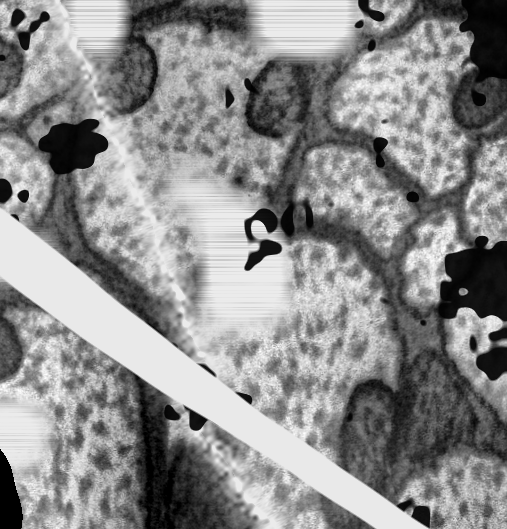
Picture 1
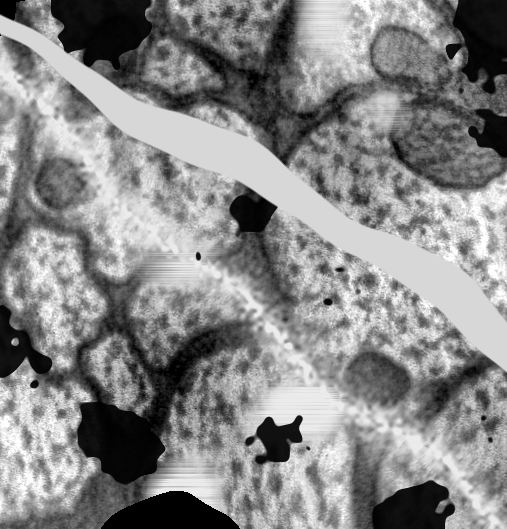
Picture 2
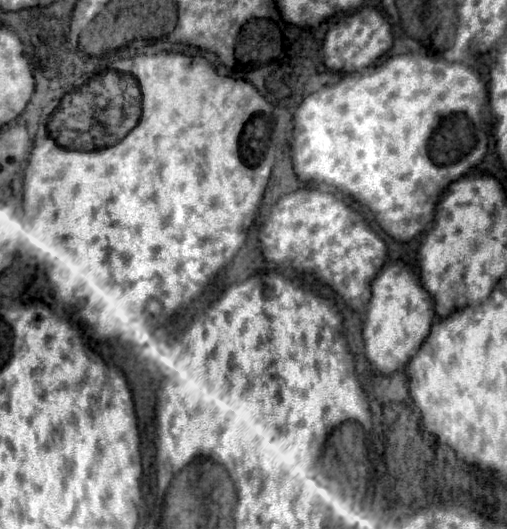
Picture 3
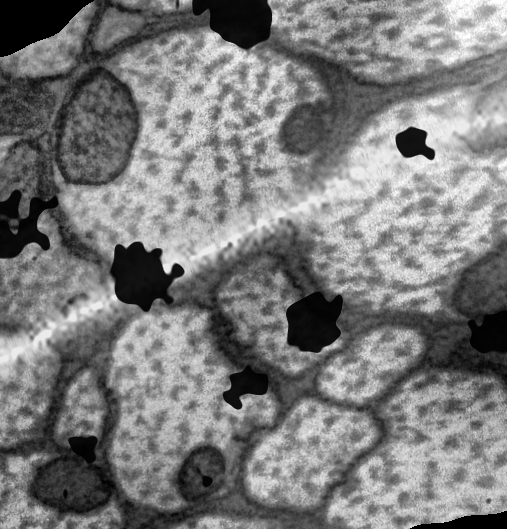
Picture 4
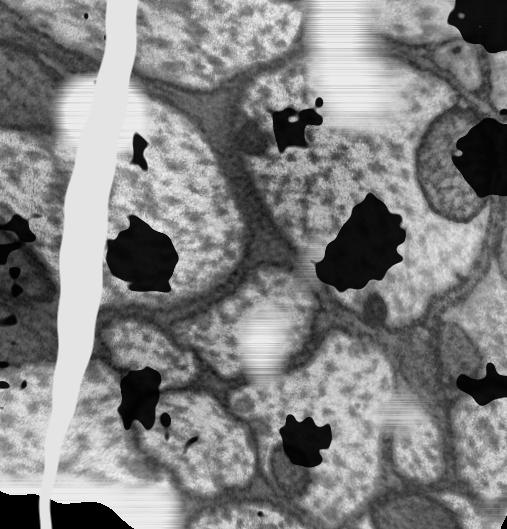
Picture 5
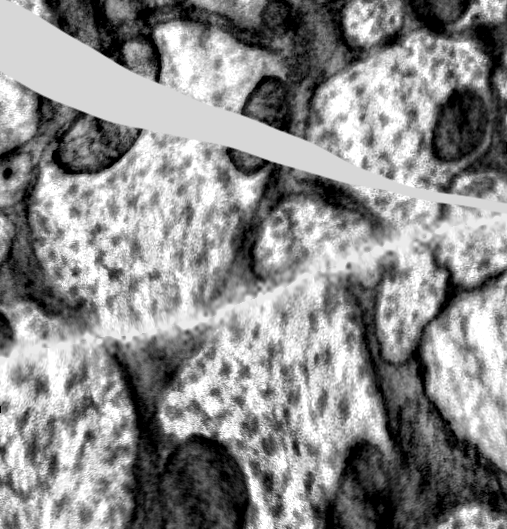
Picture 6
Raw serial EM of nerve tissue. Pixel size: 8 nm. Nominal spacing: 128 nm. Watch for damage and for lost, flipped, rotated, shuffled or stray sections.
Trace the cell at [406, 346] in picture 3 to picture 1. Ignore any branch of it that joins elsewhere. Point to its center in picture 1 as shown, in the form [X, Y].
[439, 259]

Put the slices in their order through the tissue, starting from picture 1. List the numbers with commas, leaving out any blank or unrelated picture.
1, 6, 3, 5, 4, 2

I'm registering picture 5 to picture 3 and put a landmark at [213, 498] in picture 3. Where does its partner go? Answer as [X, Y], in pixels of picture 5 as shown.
[36, 127]

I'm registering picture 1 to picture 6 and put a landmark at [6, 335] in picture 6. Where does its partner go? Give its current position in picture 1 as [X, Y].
[4, 350]

